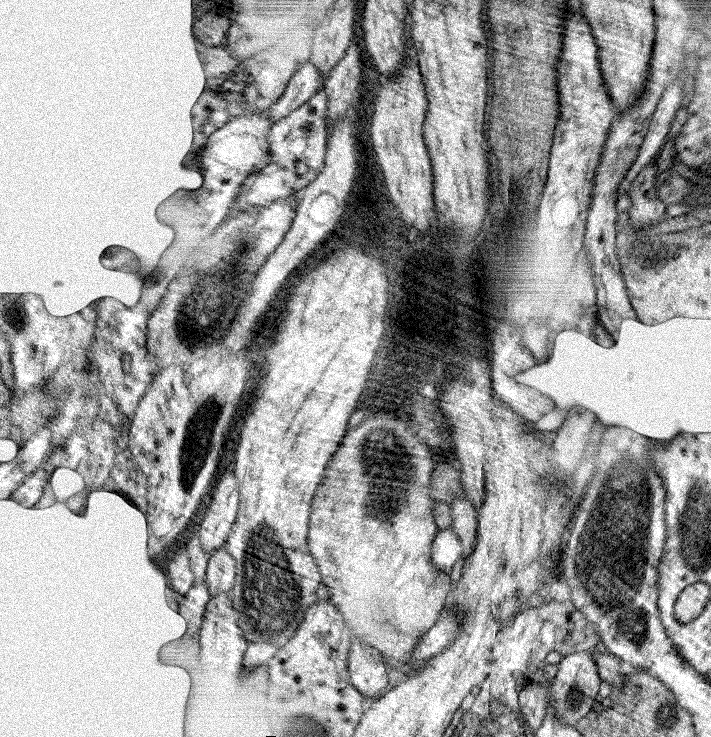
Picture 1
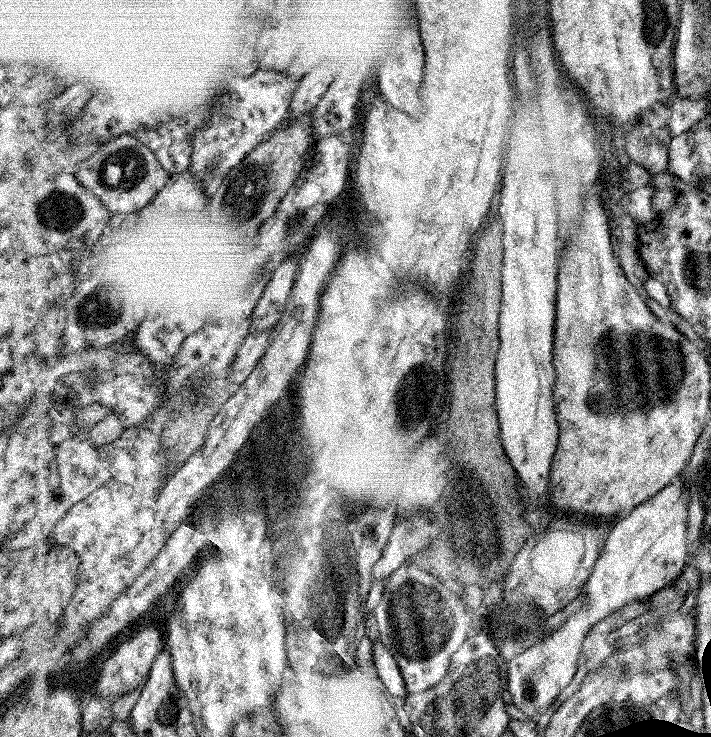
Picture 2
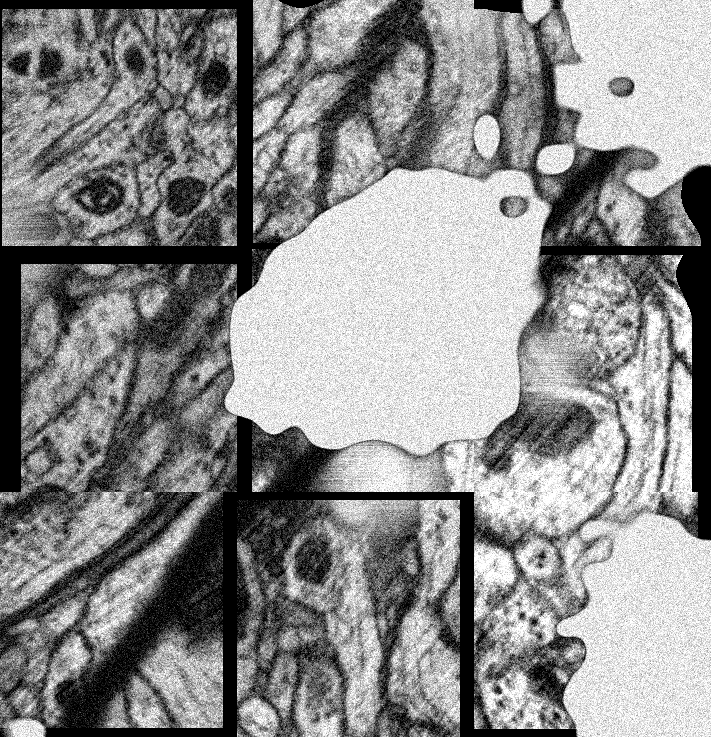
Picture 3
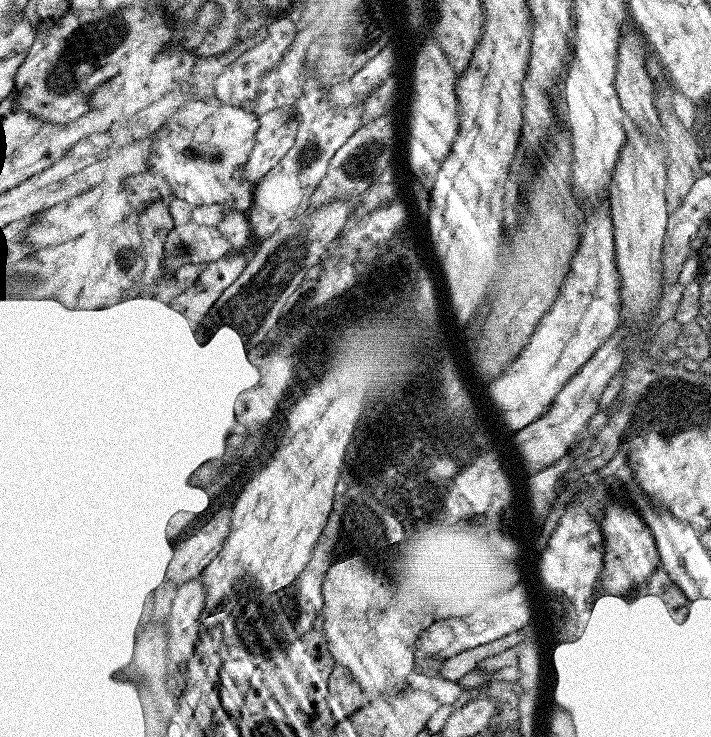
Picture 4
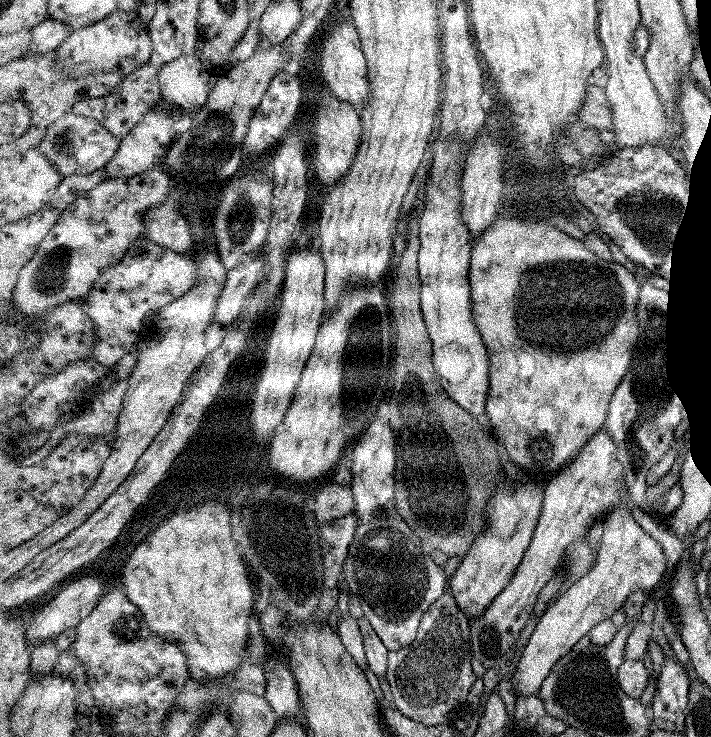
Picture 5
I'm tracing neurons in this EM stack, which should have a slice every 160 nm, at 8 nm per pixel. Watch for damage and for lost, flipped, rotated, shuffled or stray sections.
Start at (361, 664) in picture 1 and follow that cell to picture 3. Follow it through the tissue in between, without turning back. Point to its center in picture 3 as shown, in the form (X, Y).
(151, 714)

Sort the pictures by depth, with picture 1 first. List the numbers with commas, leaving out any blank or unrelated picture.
1, 4, 3, 2, 5

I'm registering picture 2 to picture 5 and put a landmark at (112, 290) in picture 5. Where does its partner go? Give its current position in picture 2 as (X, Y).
(161, 322)

